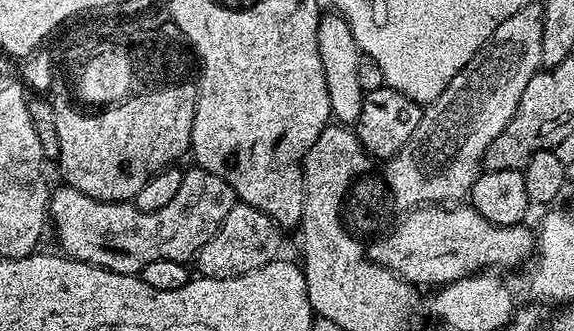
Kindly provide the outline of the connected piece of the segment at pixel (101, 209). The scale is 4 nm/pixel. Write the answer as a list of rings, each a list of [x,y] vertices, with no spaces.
[[[197,166],[187,167],[182,174],[180,182],[180,191],[172,197],[172,202],[168,202],[168,206],[163,206],[162,209],[155,212],[145,212],[140,210],[132,202],[123,202],[121,200],[94,200],[88,194],[84,194],[80,190],[69,186],[55,187],[50,194],[50,210],[48,213],[49,223],[52,225],[52,232],[58,235],[58,244],[61,255],[69,256],[71,260],[79,260],[85,264],[95,264],[97,268],[107,268],[113,272],[119,272],[125,276],[137,276],[144,270],[144,266],[148,266],[148,262],[157,262],[159,258],[172,258],[183,262],[190,262],[198,255],[198,251],[204,246],[204,242],[208,242],[208,238],[212,238],[212,234],[216,234],[216,230],[220,230],[220,226],[224,222],[224,218],[228,218],[228,210],[232,210],[232,206],[236,203],[236,197],[232,186],[228,186],[228,182],[224,178],[220,178],[217,172],[209,172]]]

